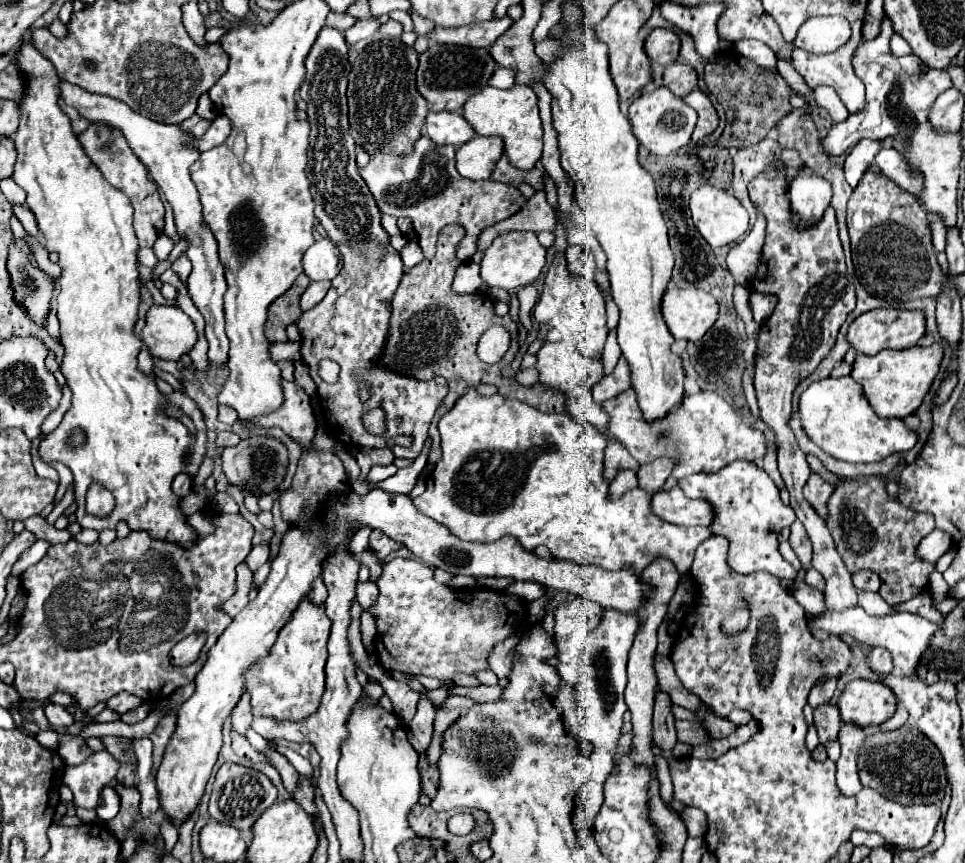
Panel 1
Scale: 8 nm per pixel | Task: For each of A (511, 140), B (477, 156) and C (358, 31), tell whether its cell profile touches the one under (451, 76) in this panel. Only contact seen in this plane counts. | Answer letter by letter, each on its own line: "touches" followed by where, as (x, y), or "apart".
A: touches (471, 96)
B: apart
C: apart

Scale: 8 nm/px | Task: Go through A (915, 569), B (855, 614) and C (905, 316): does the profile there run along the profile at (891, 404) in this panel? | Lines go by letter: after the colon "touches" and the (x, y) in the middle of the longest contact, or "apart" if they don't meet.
A: apart
B: apart
C: touches (887, 348)

